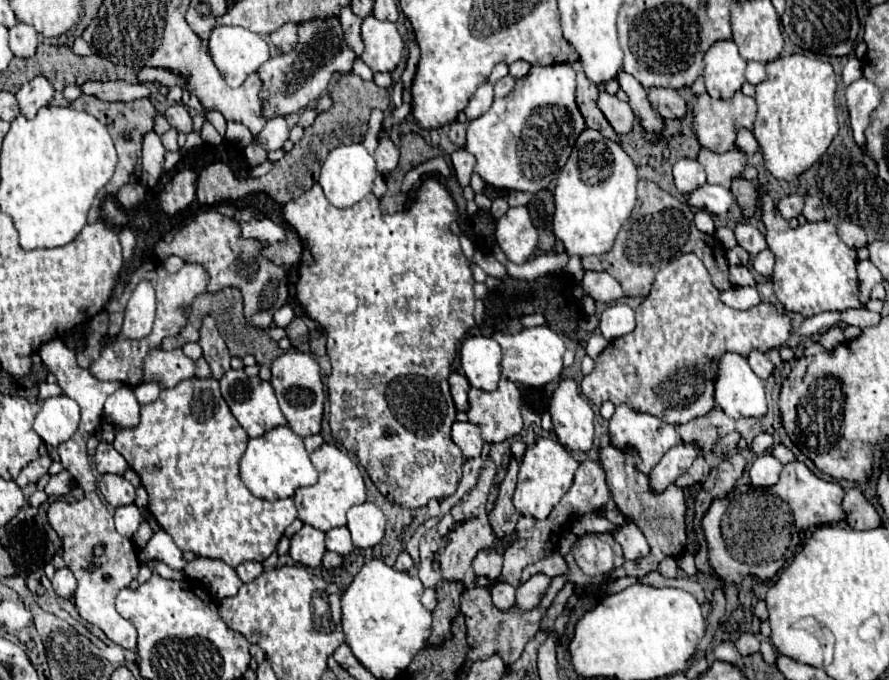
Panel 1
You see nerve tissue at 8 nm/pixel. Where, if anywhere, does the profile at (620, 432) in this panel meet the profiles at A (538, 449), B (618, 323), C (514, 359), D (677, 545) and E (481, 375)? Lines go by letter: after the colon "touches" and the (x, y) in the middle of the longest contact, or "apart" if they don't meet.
A: apart
B: apart
C: apart
D: touches (637, 452)
E: apart

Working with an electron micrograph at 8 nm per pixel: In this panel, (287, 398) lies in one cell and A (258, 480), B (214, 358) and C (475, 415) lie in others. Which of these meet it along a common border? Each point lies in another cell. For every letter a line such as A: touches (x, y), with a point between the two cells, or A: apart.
A: touches (293, 431)
B: apart
C: apart

